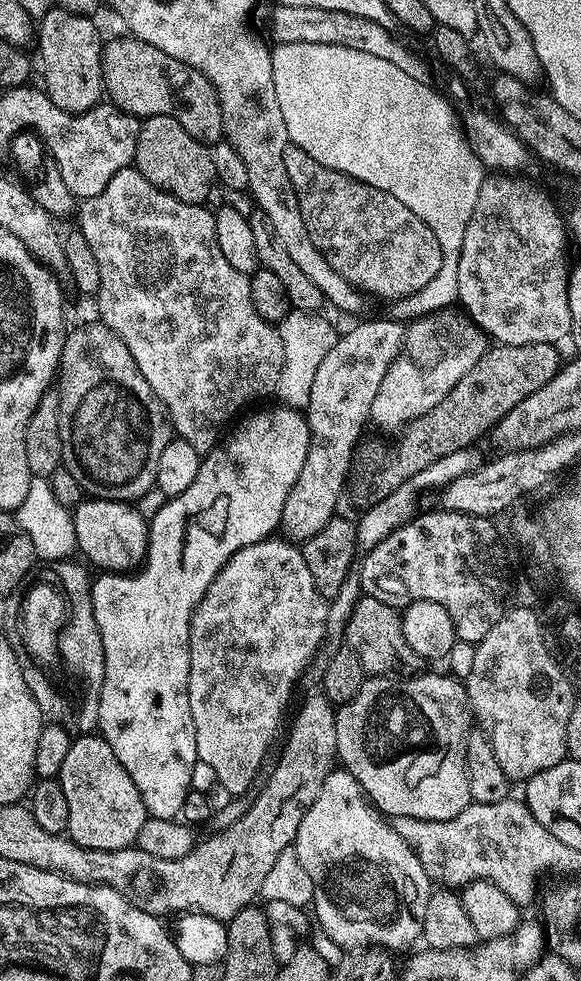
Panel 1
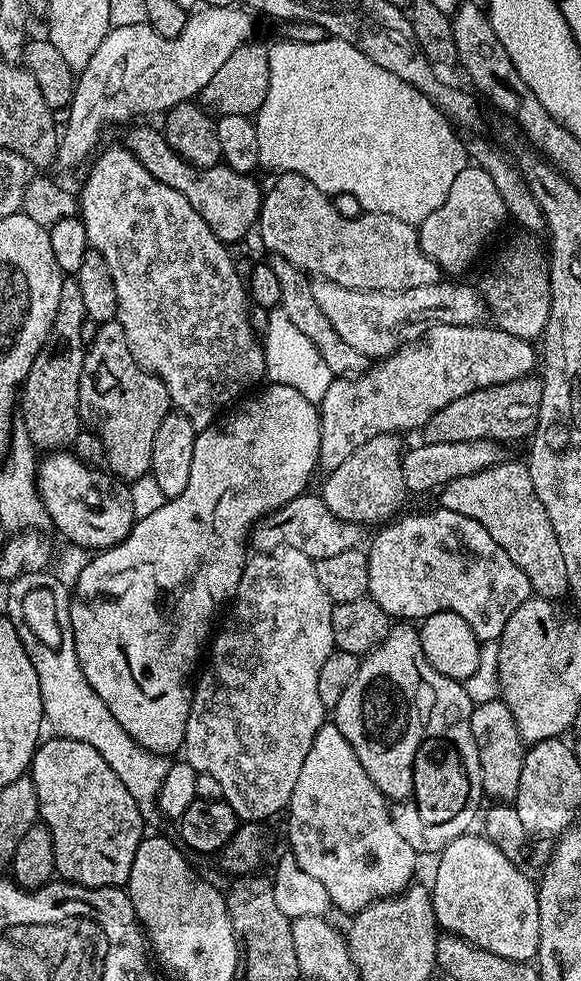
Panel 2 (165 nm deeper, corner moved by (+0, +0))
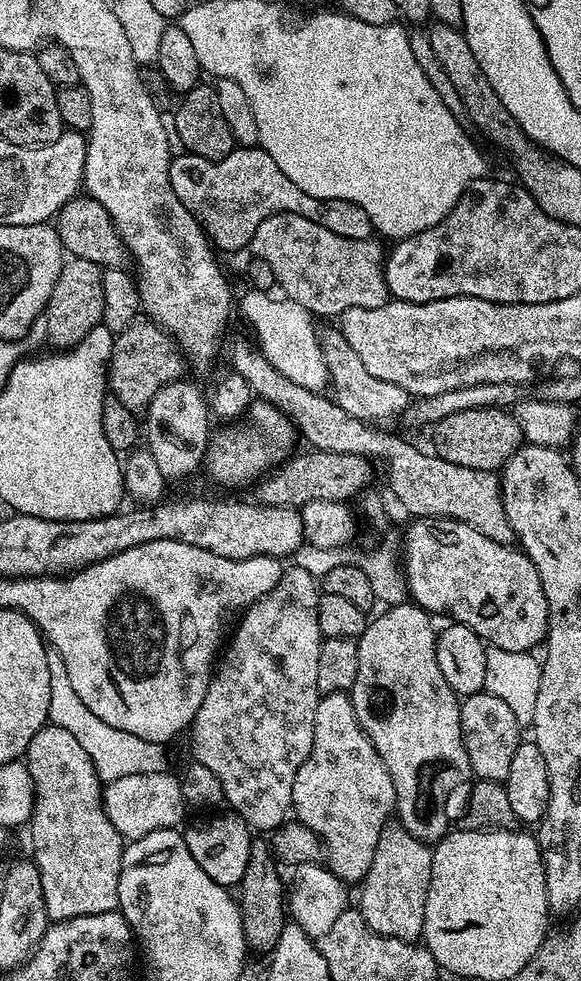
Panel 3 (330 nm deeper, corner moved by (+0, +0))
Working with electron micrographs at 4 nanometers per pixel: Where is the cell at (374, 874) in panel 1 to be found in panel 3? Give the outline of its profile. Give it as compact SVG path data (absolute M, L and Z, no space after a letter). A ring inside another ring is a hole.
M348 692L323 693L314 714L312 749L294 778L291 811L299 823L314 830L314 834L318 834L324 843L328 871L345 882L363 881L370 870L370 862L374 862L374 850L378 850L382 830L390 823L395 806L394 782L354 714L351 695Z

